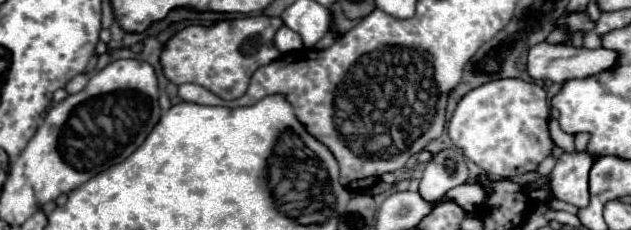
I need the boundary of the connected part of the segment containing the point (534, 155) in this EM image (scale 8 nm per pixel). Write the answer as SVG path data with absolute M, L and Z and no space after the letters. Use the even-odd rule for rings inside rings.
M506 78L500 82L488 82L488 86L480 86L468 92L454 110L454 116L448 124L448 136L454 142L454 146L464 152L468 160L478 164L486 172L504 176L504 178L514 178L514 176L534 172L538 164L546 156L550 156L554 144L548 134L548 116L550 116L550 106L542 86L534 82L524 82L518 78Z

